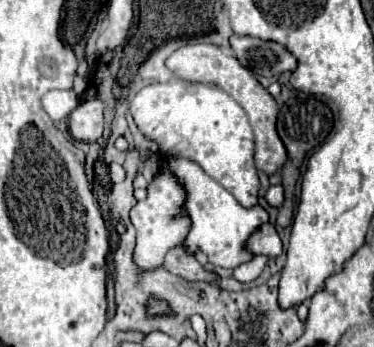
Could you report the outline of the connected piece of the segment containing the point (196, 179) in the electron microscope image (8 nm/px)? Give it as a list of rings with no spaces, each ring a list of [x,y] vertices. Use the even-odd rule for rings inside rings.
[[[159,158],[161,164],[167,164],[171,172],[181,180],[181,184],[187,190],[187,204],[185,212],[193,220],[193,228],[189,236],[185,238],[185,248],[195,254],[197,248],[201,248],[213,266],[219,268],[237,268],[245,262],[249,262],[255,254],[247,252],[245,244],[251,232],[255,232],[261,224],[269,220],[267,212],[261,206],[243,208],[231,192],[227,192],[221,184],[217,184],[213,178],[209,178],[193,160],[187,158]]]

